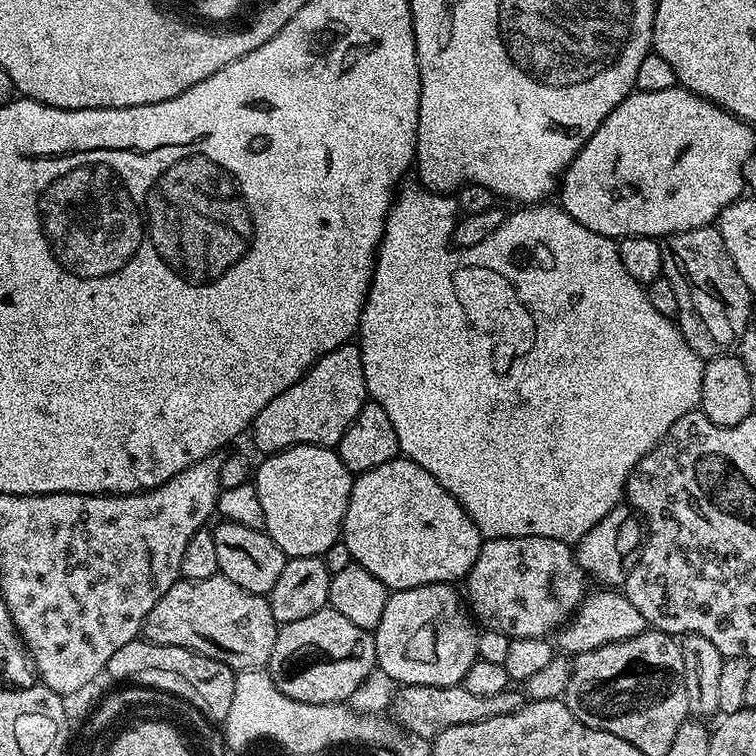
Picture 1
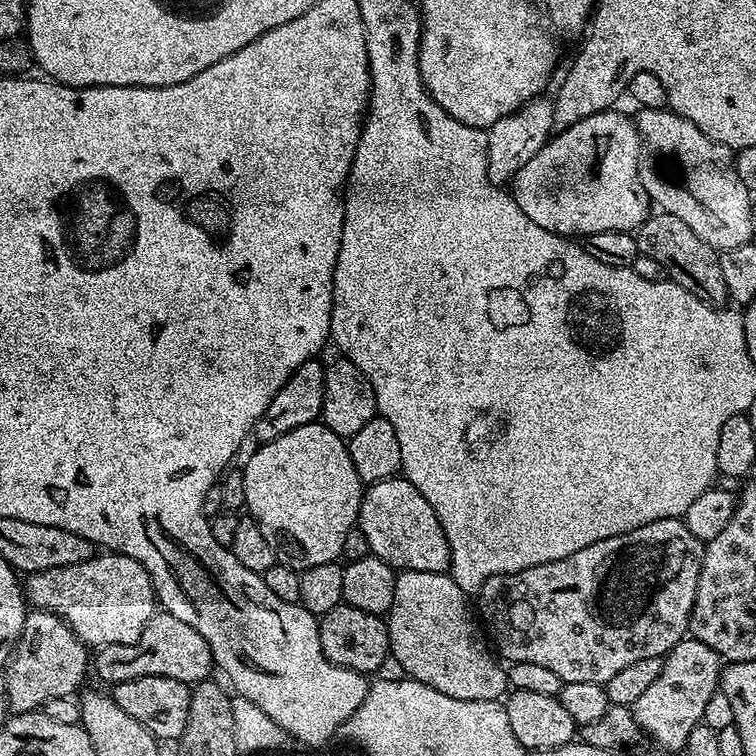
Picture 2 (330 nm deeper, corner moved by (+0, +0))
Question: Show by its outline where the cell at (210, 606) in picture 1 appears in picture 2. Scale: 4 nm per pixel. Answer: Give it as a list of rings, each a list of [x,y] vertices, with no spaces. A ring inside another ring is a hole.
[[[160,610],[150,618],[138,642],[111,644],[99,649],[94,656],[94,672],[97,672],[108,686],[143,676],[178,678],[178,682],[195,686],[213,675],[214,665],[206,638],[202,638],[202,634],[194,630],[194,626],[186,626],[186,622],[174,618],[174,614]]]

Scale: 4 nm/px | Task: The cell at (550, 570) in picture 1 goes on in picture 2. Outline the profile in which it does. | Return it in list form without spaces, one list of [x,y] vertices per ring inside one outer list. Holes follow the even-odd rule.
[[[683,519],[650,522],[646,526],[638,526],[638,530],[630,530],[626,534],[618,534],[614,538],[594,542],[594,546],[586,546],[586,550],[578,550],[578,554],[570,554],[570,558],[558,558],[558,562],[546,562],[542,566],[530,566],[530,570],[486,578],[486,582],[480,587],[478,593],[478,599],[480,599],[478,616],[486,629],[487,635],[490,637],[491,643],[494,645],[495,651],[505,661],[513,664],[534,662],[538,666],[546,666],[549,670],[554,670],[554,674],[558,674],[558,678],[564,684],[594,682],[595,684],[607,685],[608,680],[614,678],[614,674],[618,674],[618,670],[626,670],[626,666],[631,666],[631,664],[642,658],[654,658],[655,656],[663,658],[662,674],[658,678],[654,678],[653,684],[642,693],[642,698],[638,698],[638,702],[634,702],[630,707],[641,733],[647,739],[649,736],[658,747],[665,748],[668,752],[680,754],[683,753],[686,742],[690,738],[690,730],[694,730],[694,726],[703,721],[706,702],[710,702],[710,694],[718,691],[722,671],[722,658],[714,650],[710,650],[710,646],[691,638],[680,640],[683,636],[687,637],[689,635],[688,623],[690,622],[690,614],[698,590],[698,578],[702,570],[703,557],[704,544],[690,532]]]

